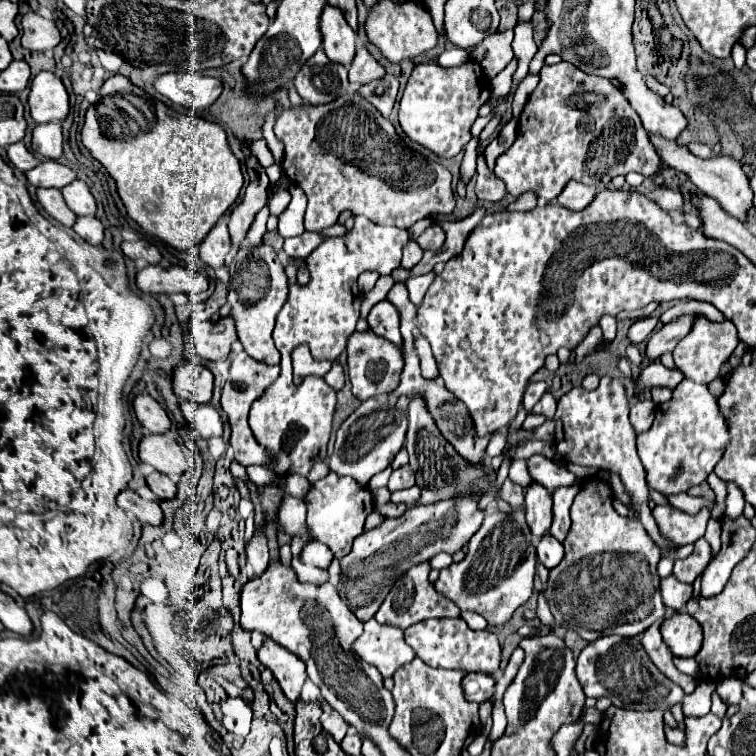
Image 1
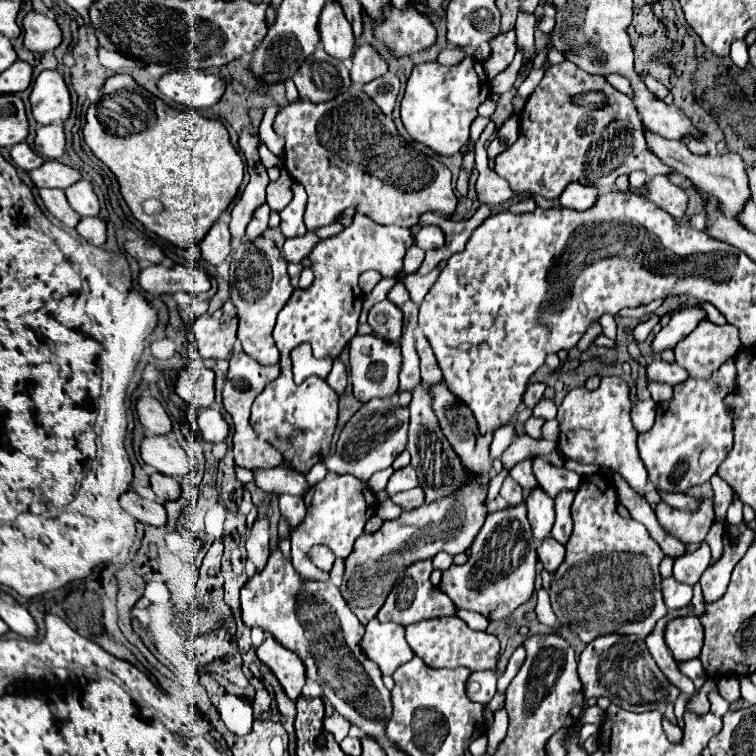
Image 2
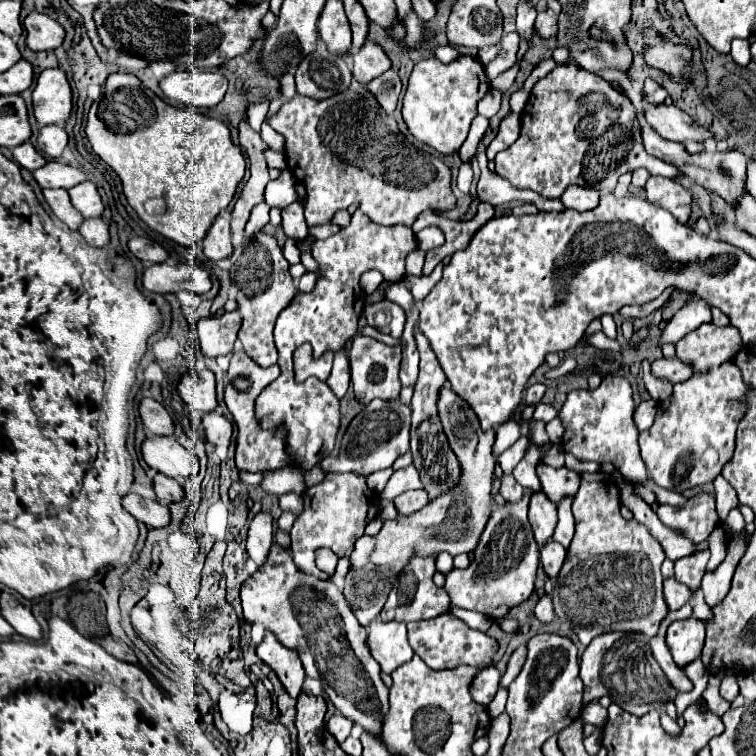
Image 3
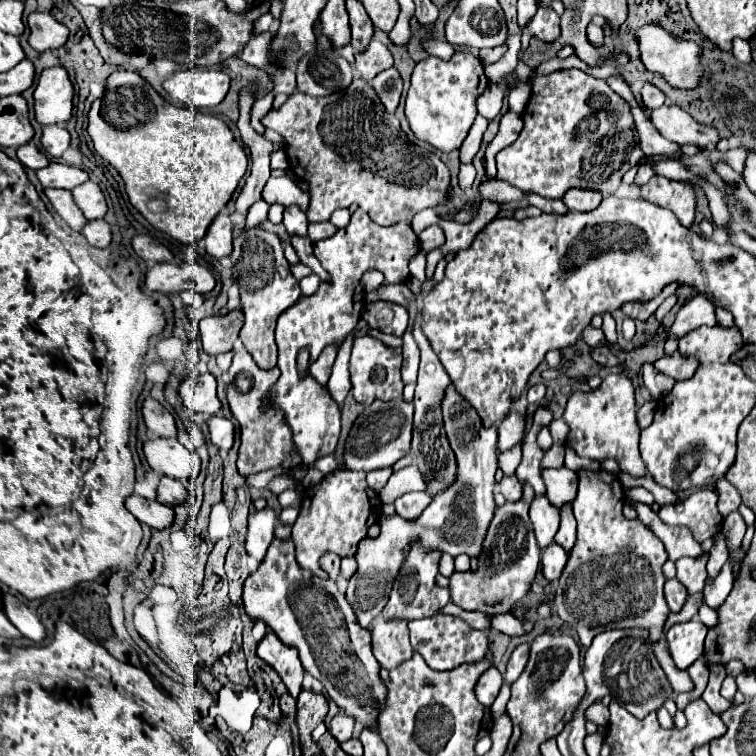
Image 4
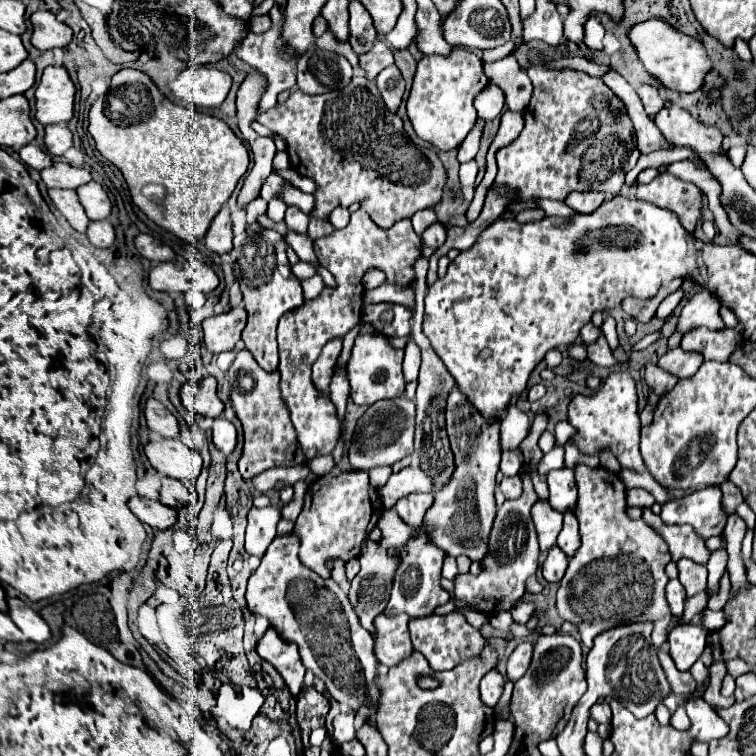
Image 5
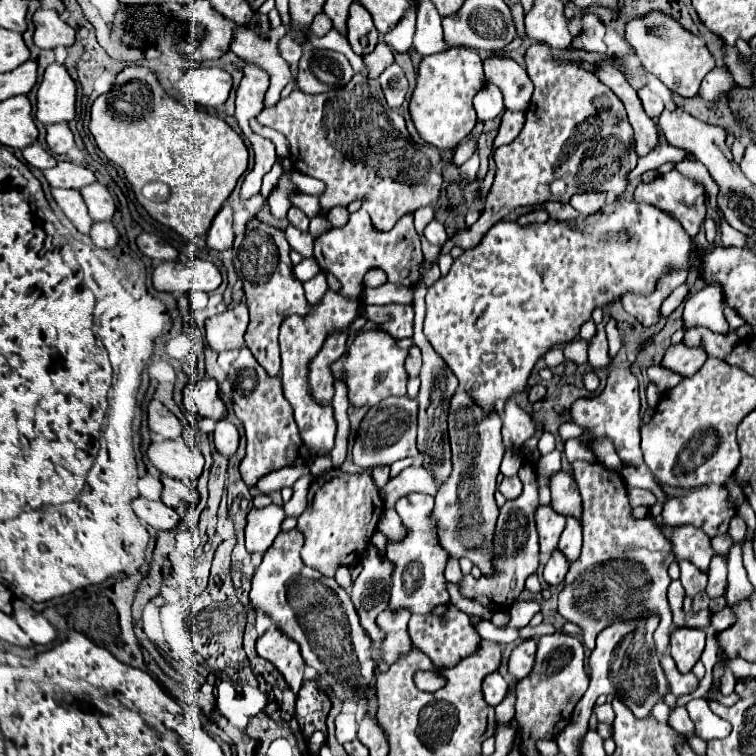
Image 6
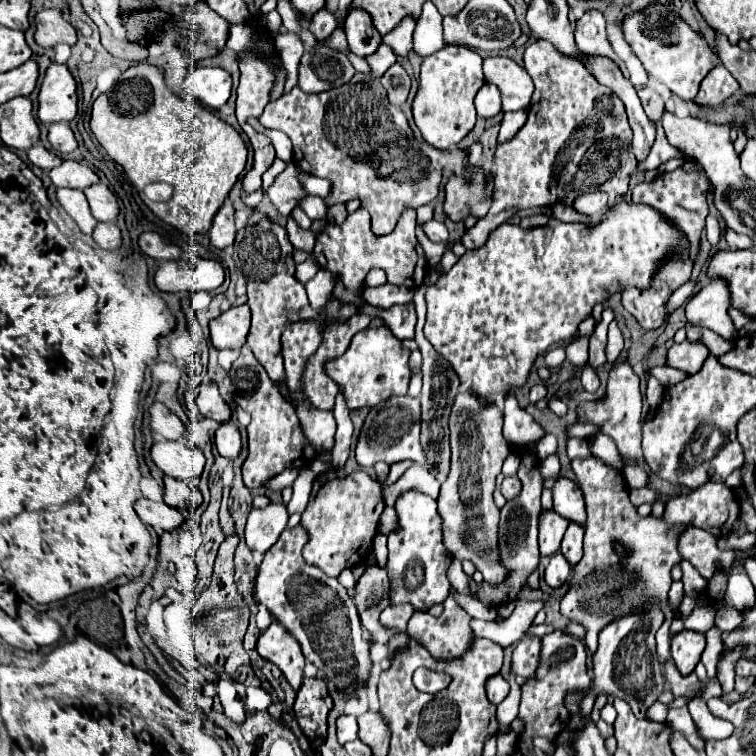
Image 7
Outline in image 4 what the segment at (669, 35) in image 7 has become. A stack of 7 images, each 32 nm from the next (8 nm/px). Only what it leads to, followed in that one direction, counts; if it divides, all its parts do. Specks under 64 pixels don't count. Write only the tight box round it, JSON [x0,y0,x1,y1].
[636,24,706,88]

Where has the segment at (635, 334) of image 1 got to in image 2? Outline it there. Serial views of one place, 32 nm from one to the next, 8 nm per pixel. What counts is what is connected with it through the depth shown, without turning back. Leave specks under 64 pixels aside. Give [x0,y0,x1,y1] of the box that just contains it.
[632,318,658,342]

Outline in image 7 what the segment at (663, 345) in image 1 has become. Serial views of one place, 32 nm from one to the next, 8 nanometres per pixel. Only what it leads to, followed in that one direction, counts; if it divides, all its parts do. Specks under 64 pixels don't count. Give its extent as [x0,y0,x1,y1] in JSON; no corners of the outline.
[686,278,736,338]

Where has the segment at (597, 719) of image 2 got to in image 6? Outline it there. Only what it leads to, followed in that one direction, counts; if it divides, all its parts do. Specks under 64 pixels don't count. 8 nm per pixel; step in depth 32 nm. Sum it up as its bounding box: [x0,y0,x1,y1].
[594,702,614,724]

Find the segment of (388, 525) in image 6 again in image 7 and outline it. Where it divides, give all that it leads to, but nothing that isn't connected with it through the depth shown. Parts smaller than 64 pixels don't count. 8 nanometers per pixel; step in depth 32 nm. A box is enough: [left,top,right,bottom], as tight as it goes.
[380,508,400,534]

